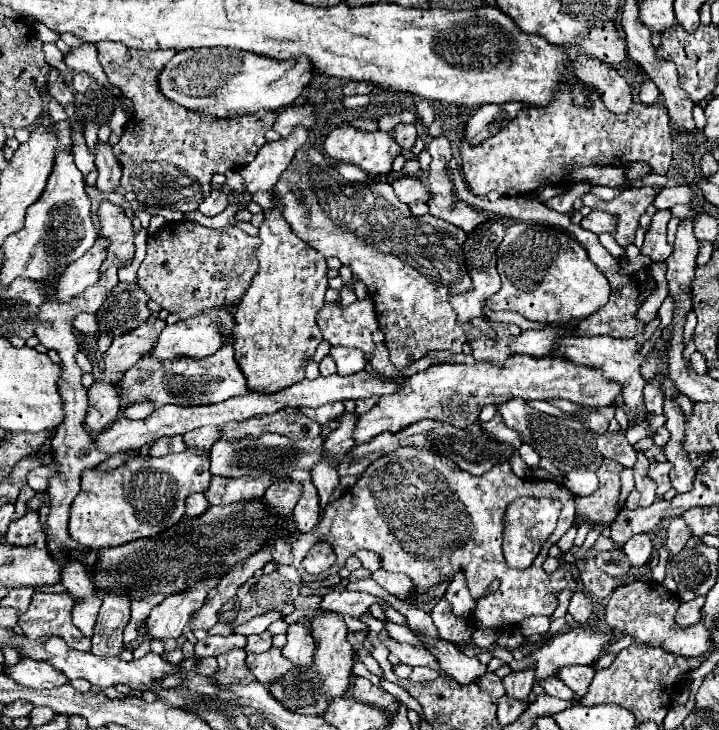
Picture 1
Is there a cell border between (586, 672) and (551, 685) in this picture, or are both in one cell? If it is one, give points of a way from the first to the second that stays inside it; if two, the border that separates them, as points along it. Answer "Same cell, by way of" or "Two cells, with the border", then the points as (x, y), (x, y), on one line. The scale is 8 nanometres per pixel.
Two cells, with the border (556, 677), (562, 680), (564, 684), (567, 684), (575, 692), (575, 695)

